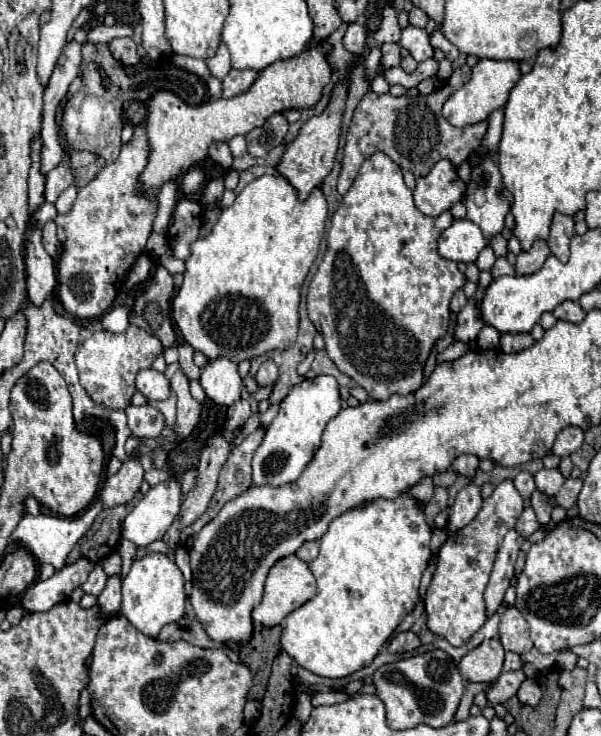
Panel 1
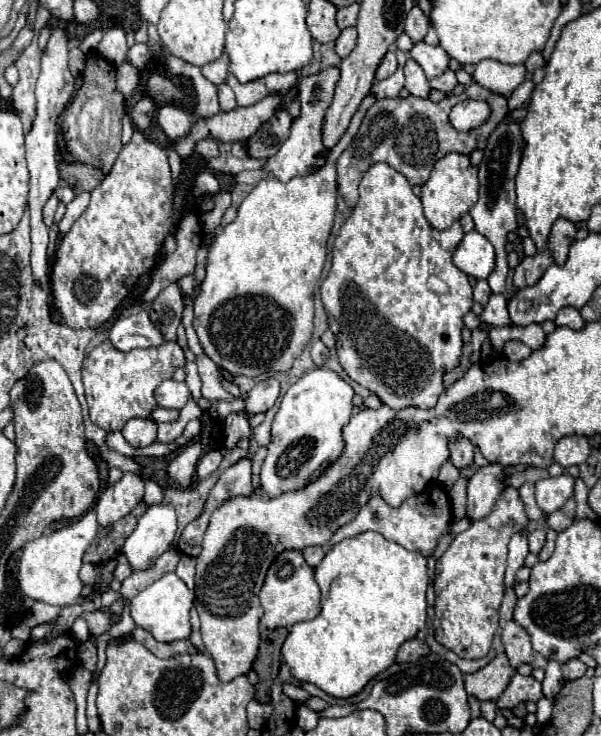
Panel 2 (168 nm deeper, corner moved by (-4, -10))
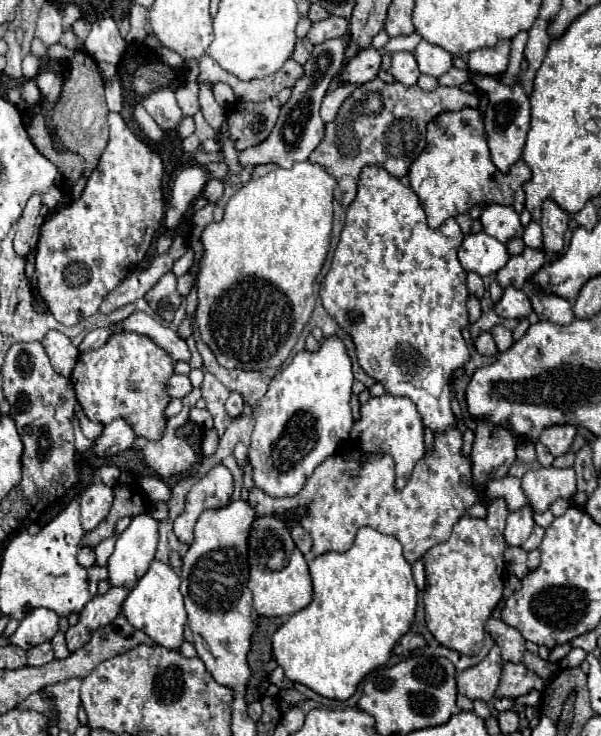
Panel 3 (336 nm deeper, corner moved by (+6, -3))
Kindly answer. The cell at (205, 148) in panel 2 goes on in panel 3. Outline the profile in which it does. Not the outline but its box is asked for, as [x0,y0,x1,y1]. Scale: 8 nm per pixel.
[142,88,182,130]

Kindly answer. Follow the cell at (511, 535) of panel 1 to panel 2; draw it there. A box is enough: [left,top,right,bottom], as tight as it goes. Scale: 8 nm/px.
[504,521,536,589]

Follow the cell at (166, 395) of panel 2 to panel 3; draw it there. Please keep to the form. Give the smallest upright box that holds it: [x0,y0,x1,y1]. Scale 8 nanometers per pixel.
[166,374,192,398]

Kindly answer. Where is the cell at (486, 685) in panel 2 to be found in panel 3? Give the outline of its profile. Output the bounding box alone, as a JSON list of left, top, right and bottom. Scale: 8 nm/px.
[456,646,502,702]

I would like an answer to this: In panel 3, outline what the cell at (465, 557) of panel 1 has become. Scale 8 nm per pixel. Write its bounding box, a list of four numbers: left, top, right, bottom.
[422,498,508,656]

